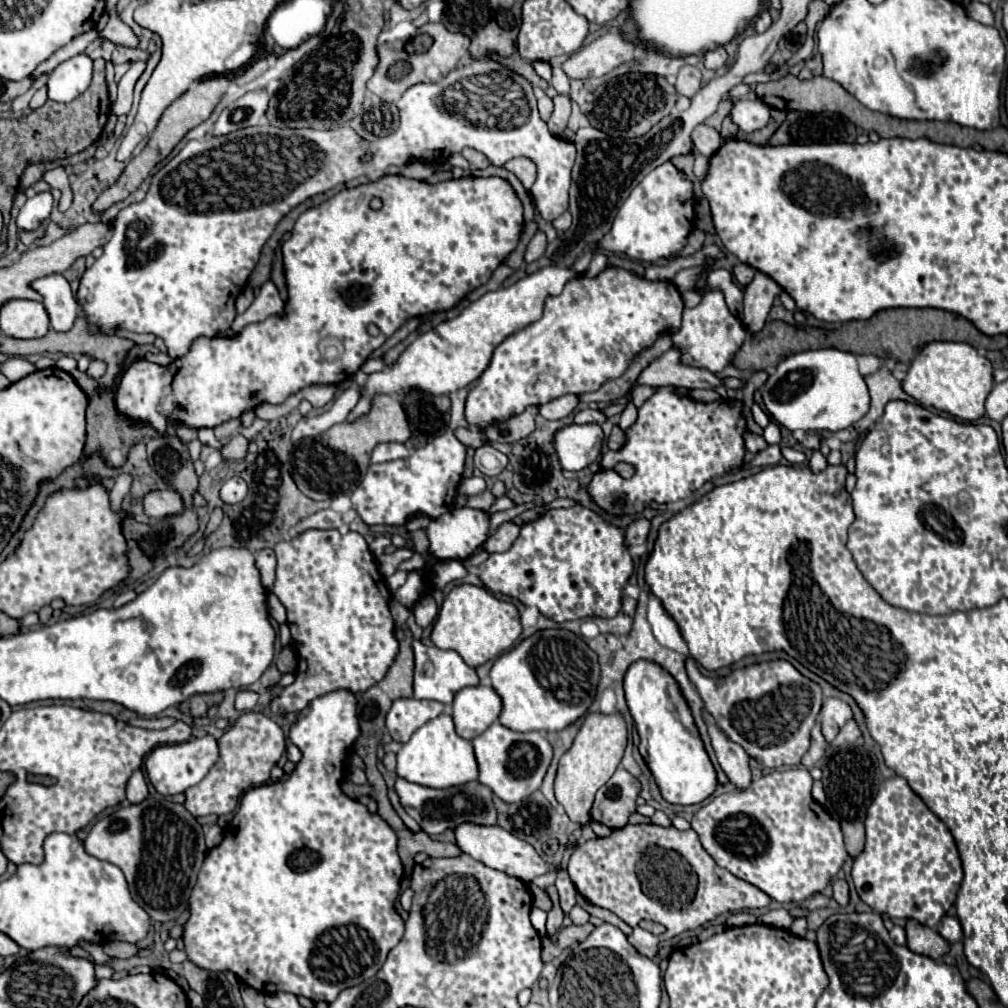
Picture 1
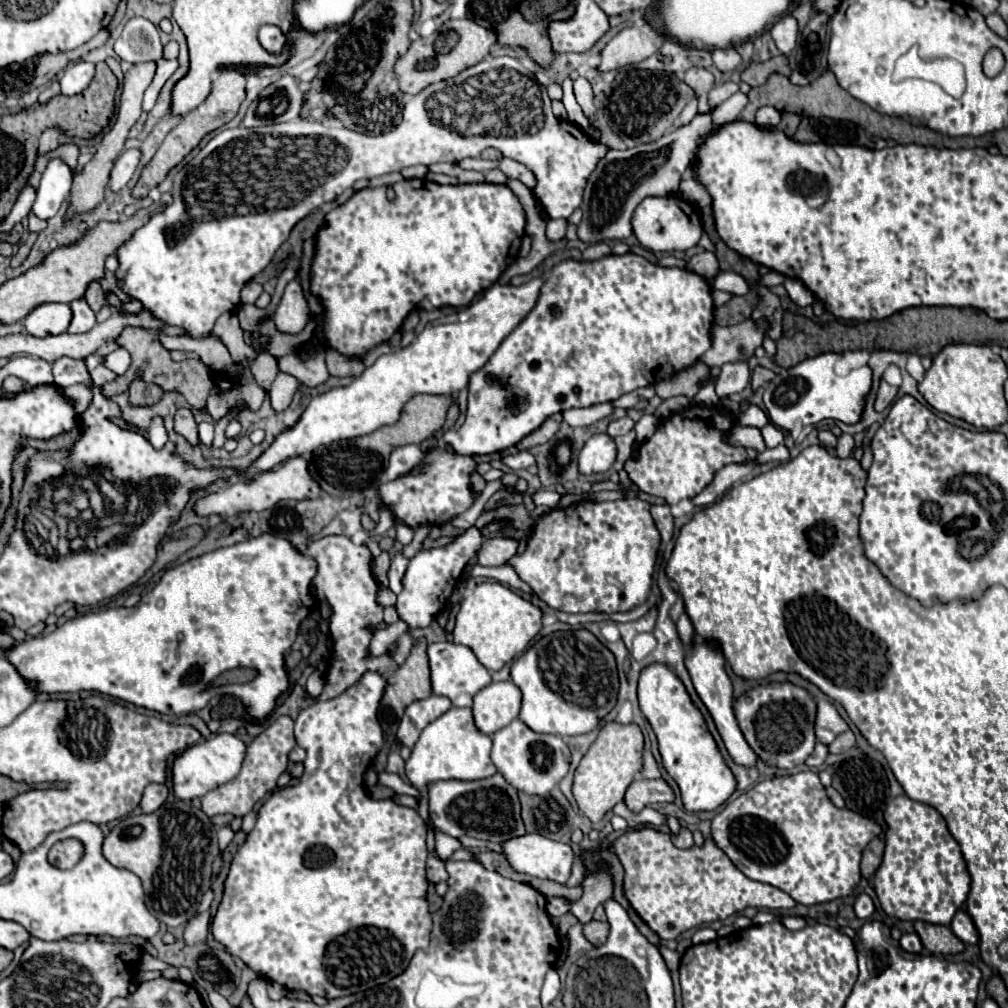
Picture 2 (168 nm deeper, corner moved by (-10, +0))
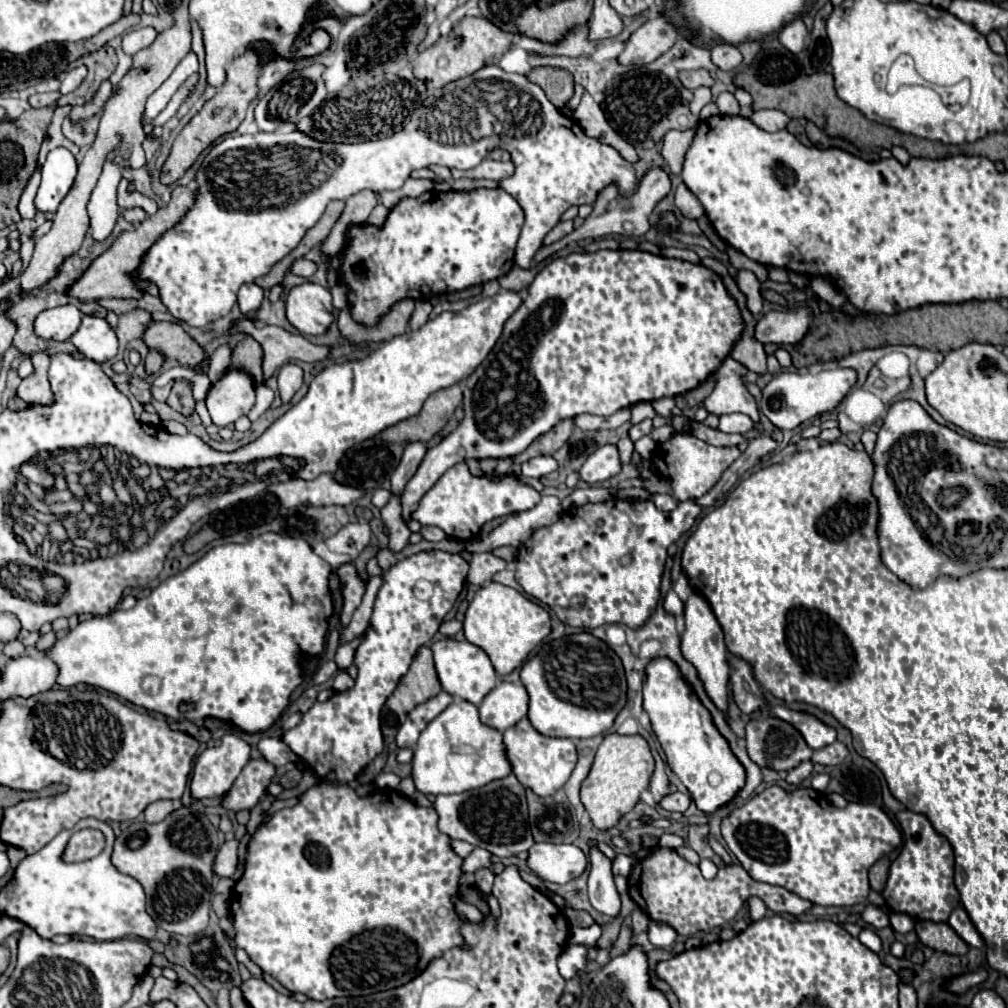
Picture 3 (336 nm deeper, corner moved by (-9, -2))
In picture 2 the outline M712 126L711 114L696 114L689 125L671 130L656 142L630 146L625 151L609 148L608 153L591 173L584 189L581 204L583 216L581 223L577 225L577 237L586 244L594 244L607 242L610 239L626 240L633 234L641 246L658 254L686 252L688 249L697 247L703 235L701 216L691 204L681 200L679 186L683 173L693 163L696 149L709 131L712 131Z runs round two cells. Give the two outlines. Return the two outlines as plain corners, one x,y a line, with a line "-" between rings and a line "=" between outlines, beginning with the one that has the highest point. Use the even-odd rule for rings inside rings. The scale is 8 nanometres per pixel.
696,114
689,125
673,129
656,142
630,146
625,151
608,149
584,189
581,210
583,216
577,225
577,237
586,244
607,240
626,240
633,234
633,214
636,207
648,197
679,196
681,178
693,163
696,149
712,131
711,114
=
674,195
644,199
634,210
632,225
633,235
639,244
658,254
686,252
688,249
697,247
703,235
700,213
691,204

